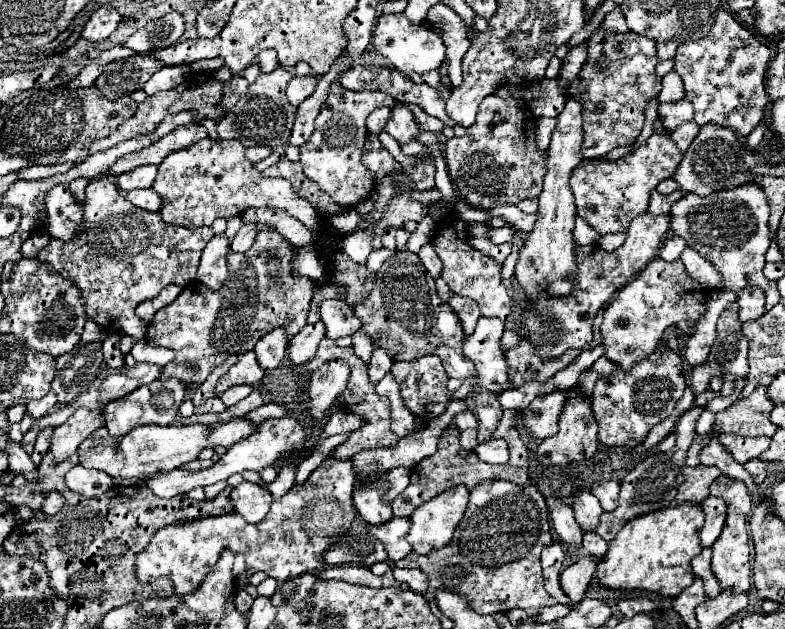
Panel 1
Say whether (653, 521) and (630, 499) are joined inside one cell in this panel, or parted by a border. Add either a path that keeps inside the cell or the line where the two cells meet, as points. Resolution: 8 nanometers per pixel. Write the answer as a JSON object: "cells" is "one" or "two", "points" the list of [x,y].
{"cells":"two","points":[[609,543],[616,537],[616,534],[624,527],[628,520],[633,520],[636,516],[676,504]]}

